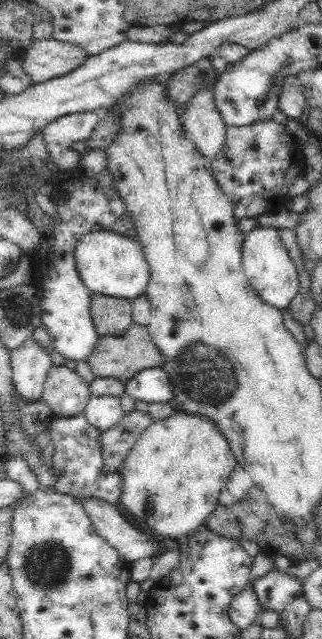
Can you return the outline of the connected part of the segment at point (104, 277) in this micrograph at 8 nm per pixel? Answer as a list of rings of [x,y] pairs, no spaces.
[[[112,229],[86,233],[77,242],[75,262],[77,272],[90,292],[125,300],[134,300],[146,293],[150,269],[141,242],[136,238],[124,236]]]

